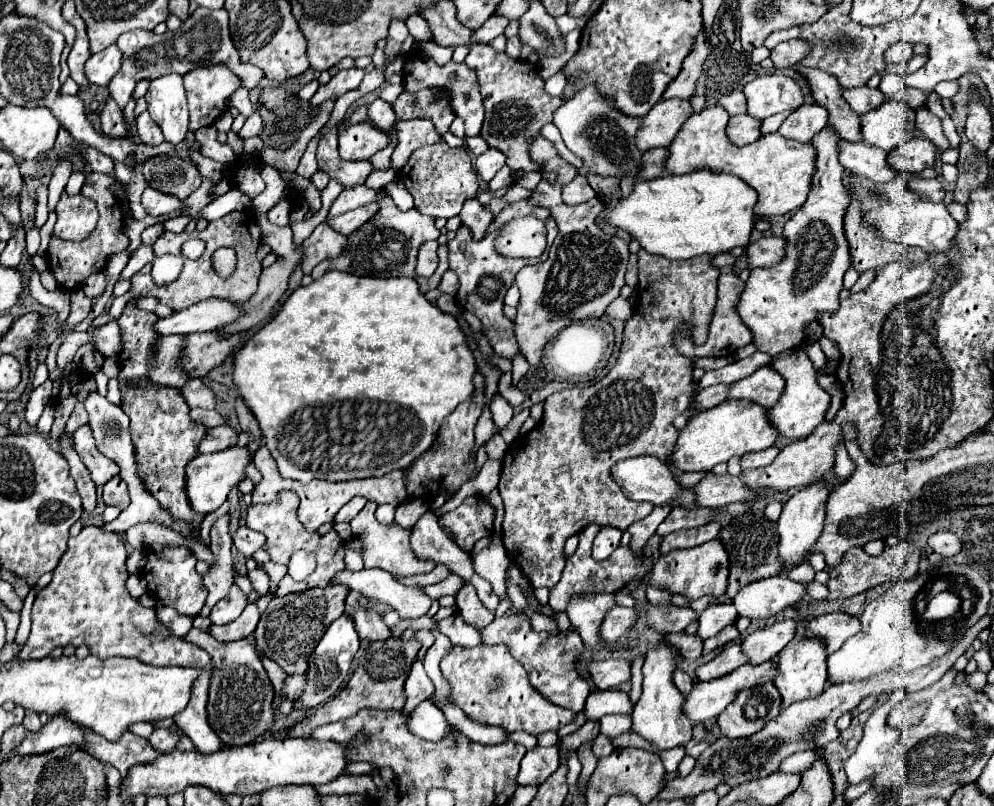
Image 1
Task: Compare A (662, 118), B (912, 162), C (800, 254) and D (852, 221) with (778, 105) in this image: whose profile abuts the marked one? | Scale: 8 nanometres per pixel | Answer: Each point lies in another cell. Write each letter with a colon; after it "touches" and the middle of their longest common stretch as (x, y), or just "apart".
A: apart
B: apart
C: apart
D: apart

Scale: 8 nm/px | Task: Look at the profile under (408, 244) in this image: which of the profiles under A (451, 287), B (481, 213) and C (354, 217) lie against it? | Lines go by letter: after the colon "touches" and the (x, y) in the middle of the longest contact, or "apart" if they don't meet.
A: touches (441, 278)
B: apart
C: touches (367, 220)

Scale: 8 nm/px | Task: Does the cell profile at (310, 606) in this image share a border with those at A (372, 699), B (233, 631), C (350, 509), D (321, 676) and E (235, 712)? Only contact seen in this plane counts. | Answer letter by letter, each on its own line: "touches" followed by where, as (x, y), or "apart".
A: apart
B: touches (256, 626)
C: apart
D: touches (320, 639)
E: touches (256, 646)

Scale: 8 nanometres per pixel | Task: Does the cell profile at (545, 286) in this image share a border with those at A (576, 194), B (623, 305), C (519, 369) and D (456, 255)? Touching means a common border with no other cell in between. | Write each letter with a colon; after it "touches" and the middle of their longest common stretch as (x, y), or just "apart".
A: touches (571, 204)
B: touches (608, 305)
C: touches (525, 359)
D: touches (549, 215)

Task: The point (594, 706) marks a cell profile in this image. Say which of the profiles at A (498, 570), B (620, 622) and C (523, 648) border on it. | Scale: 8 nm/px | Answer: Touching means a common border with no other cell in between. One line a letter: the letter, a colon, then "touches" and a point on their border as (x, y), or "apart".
A: apart
B: apart
C: touches (585, 701)

